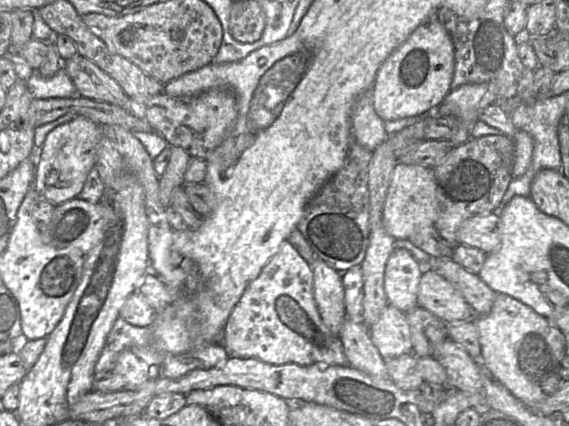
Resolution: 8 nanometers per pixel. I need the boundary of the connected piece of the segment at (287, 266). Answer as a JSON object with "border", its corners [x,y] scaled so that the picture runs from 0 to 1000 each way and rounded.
{"border":[[[499,568],[490,589],[462,627],[455,648],[441,660],[422,704],[408,728],[395,765],[392,815],[397,819],[402,838],[415,840],[450,840],[476,854],[524,854],[533,859],[554,857],[612,857],[605,826],[603,805],[596,789],[582,782],[568,758],[552,702],[550,631],[511,575],[510,568]]]}

